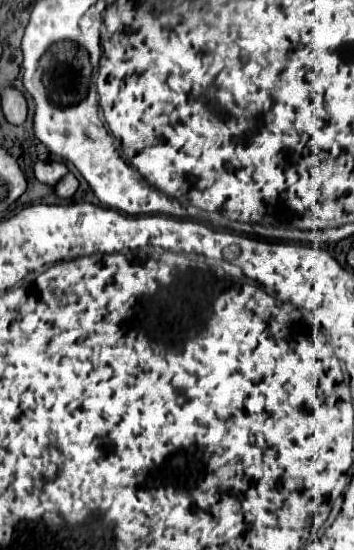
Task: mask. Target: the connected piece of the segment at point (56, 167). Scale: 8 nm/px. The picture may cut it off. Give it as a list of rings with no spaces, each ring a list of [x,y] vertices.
[[[39,161],[35,165],[35,179],[45,185],[57,185],[67,175],[67,167],[61,161]]]

